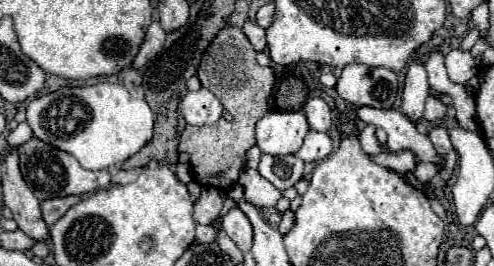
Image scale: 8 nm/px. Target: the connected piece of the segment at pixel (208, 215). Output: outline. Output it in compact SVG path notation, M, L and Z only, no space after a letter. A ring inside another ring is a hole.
M203 188L201 190L201 198L195 202L195 212L193 218L199 224L213 224L219 218L221 206L223 206L223 190L219 188Z

